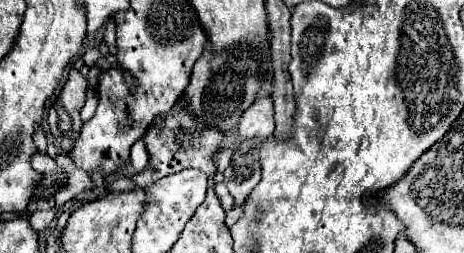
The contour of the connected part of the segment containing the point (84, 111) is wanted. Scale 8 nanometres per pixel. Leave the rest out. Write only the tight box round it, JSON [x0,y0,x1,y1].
[80,89,98,122]

